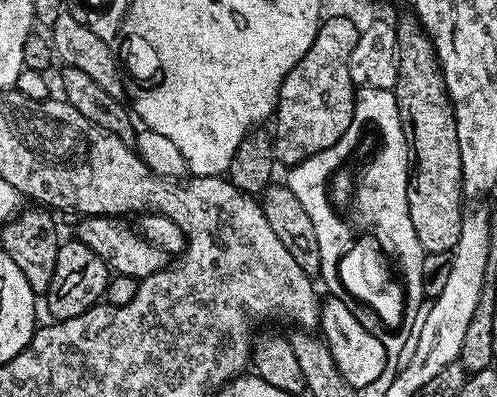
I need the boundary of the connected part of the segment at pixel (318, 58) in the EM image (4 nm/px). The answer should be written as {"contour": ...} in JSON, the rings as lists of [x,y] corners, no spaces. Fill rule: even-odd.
{"contour":[[[330,18],[321,23],[318,34],[306,50],[306,54],[297,64],[288,71],[286,78],[280,87],[280,97],[276,99],[276,130],[274,129],[275,159],[284,166],[295,166],[301,164],[303,160],[309,160],[314,154],[334,146],[346,134],[346,130],[352,121],[354,106],[356,105],[356,92],[350,78],[348,69],[348,59],[350,53],[354,51],[354,46],[360,37],[354,22],[348,18]]]}

